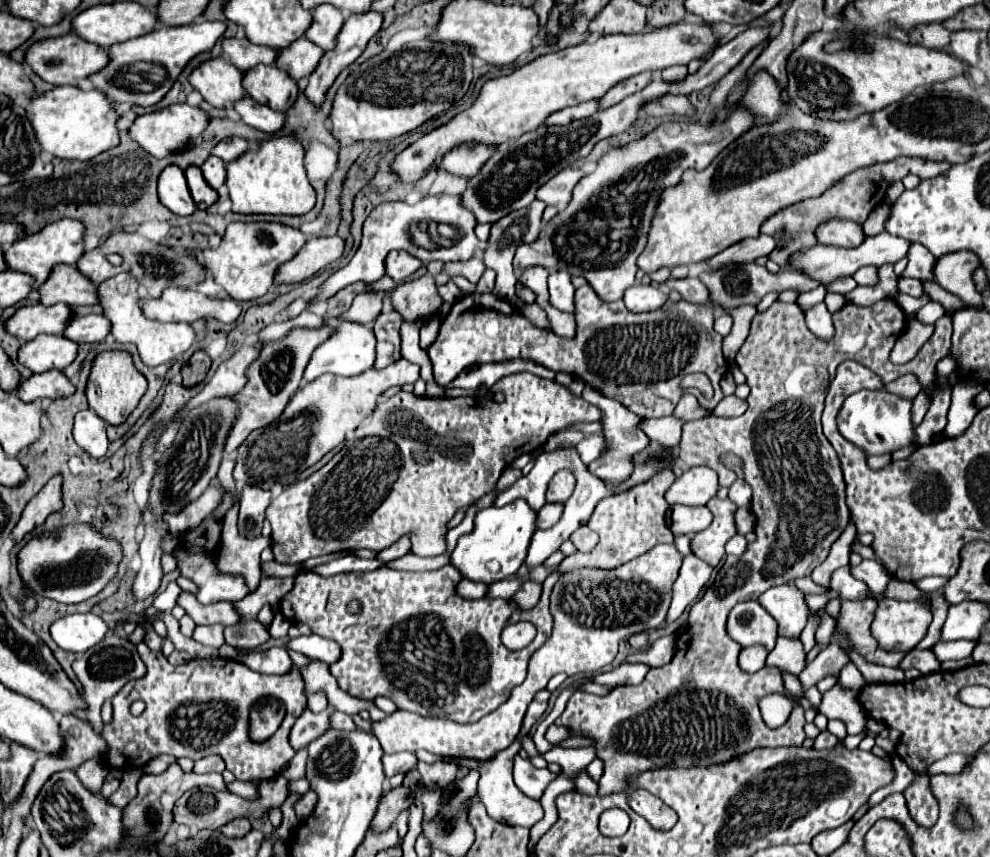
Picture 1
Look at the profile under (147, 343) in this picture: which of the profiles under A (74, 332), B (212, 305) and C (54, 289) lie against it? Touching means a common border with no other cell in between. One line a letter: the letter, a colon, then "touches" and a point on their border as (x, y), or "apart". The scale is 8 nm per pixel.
A: touches (109, 321)
B: touches (156, 319)
C: touches (97, 294)

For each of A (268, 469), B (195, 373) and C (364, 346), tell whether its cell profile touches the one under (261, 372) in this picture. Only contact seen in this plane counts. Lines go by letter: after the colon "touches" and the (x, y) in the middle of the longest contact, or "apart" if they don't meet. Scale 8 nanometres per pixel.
A: touches (270, 421)
B: apart
C: touches (313, 352)

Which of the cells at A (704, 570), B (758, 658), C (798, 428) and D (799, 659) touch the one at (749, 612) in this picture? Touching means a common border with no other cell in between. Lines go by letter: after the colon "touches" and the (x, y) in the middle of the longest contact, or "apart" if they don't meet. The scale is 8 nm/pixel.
A: apart
B: touches (757, 643)
C: touches (727, 618)
D: touches (775, 643)

